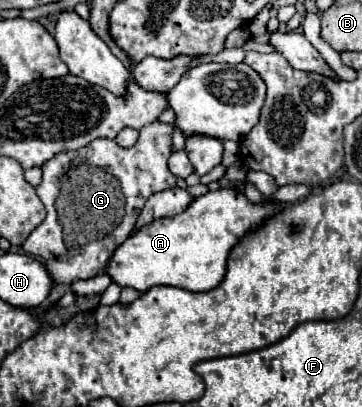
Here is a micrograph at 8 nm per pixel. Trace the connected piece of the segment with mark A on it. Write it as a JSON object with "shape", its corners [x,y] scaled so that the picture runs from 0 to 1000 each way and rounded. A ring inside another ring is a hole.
{"shape":[[[591,467],[547,482],[503,526],[436,536],[359,575],[298,639],[293,673],[331,708],[370,708],[387,722],[420,703],[492,703],[525,717],[597,708],[624,673],[624,634],[641,604],[685,565],[718,555],[768,516],[757,496],[691,501],[652,467]]]}

